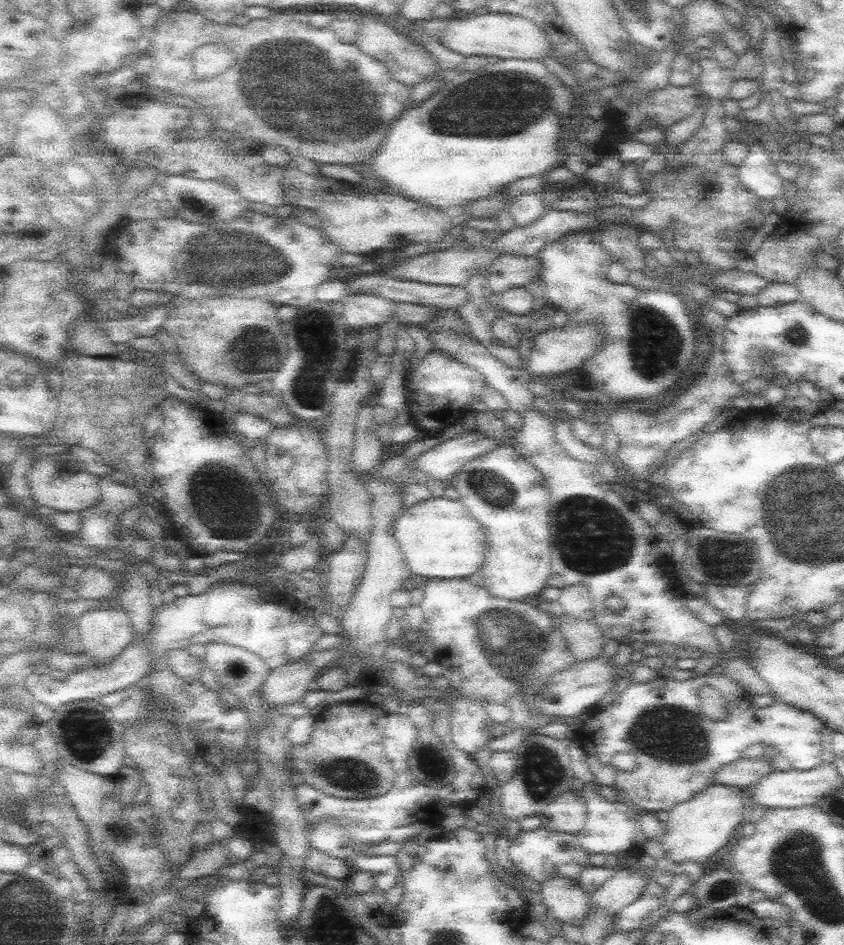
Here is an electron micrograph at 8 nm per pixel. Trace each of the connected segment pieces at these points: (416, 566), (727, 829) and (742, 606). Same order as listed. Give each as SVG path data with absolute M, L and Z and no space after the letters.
M430 498L404 507L394 519L395 540L412 575L424 578L466 578L484 564L487 548L482 524L458 499Z
M714 786L700 791L694 798L676 805L669 812L666 833L661 845L665 857L681 867L686 860L706 862L722 846L728 844L738 824L748 818L749 807L742 788L736 786Z
M706 584L707 599L722 612L728 620L742 620L746 615L748 596L752 584L736 586L716 586Z

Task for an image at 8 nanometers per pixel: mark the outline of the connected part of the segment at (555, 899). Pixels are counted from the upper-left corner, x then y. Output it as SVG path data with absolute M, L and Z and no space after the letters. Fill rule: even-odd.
M558 875L541 882L540 887L551 924L568 924L581 929L589 911L591 895L572 878Z

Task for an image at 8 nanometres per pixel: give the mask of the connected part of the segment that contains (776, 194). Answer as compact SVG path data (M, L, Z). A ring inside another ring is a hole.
M752 142L748 154L738 167L738 174L743 185L761 199L774 202L785 195L784 179L776 171L776 162L762 144Z

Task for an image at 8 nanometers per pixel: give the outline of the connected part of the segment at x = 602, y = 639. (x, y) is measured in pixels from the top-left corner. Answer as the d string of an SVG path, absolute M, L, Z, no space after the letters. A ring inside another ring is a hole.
M564 614L556 618L556 621L566 639L570 654L577 661L592 660L603 652L608 639L595 620L580 620L570 614Z

